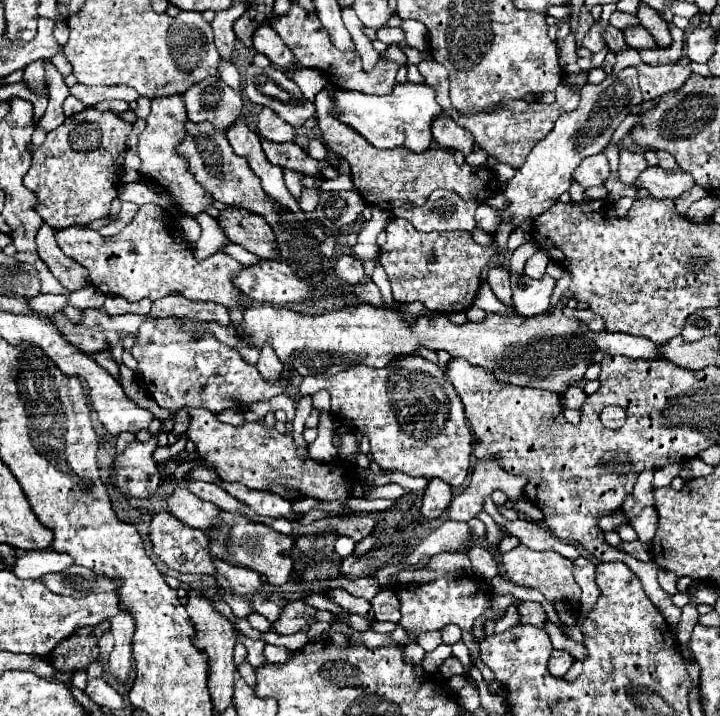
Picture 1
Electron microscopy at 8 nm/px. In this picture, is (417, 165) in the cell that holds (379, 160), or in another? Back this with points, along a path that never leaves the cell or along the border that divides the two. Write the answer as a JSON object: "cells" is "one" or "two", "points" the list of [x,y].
{"cells":"one","points":[[398,164]]}

